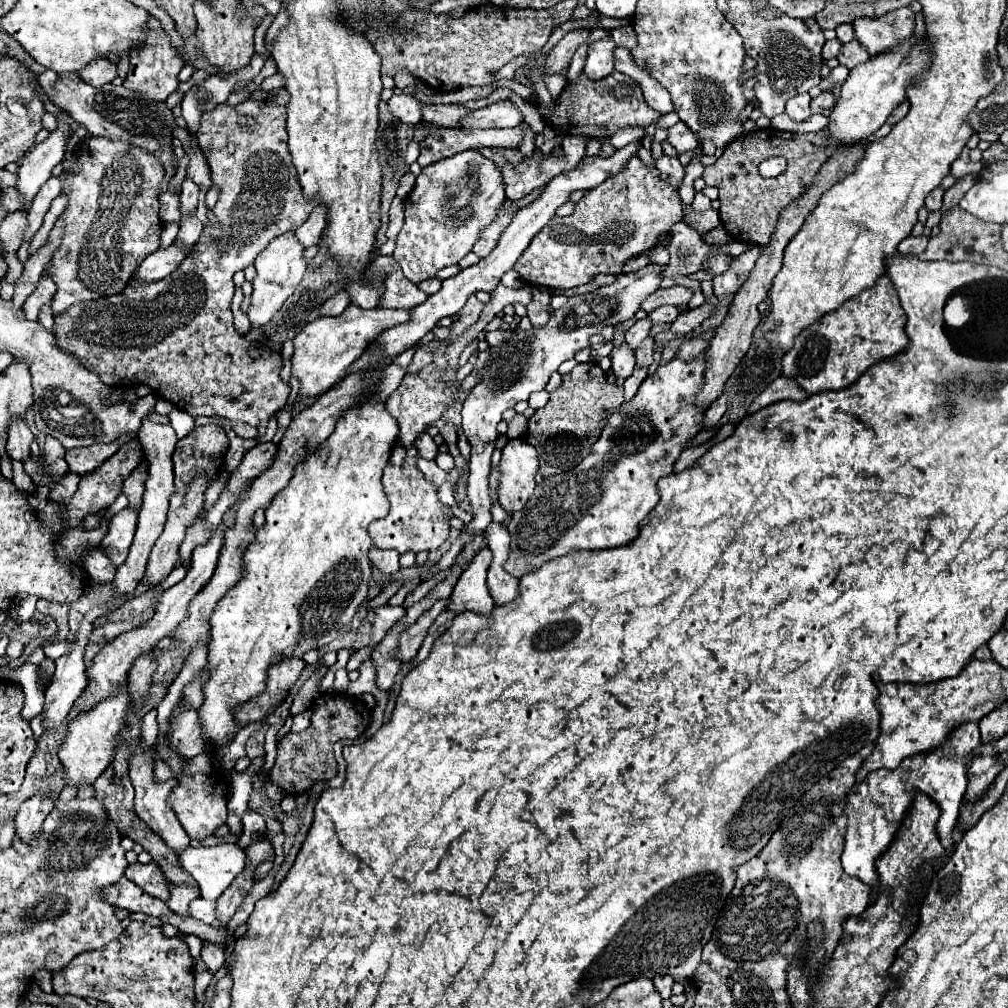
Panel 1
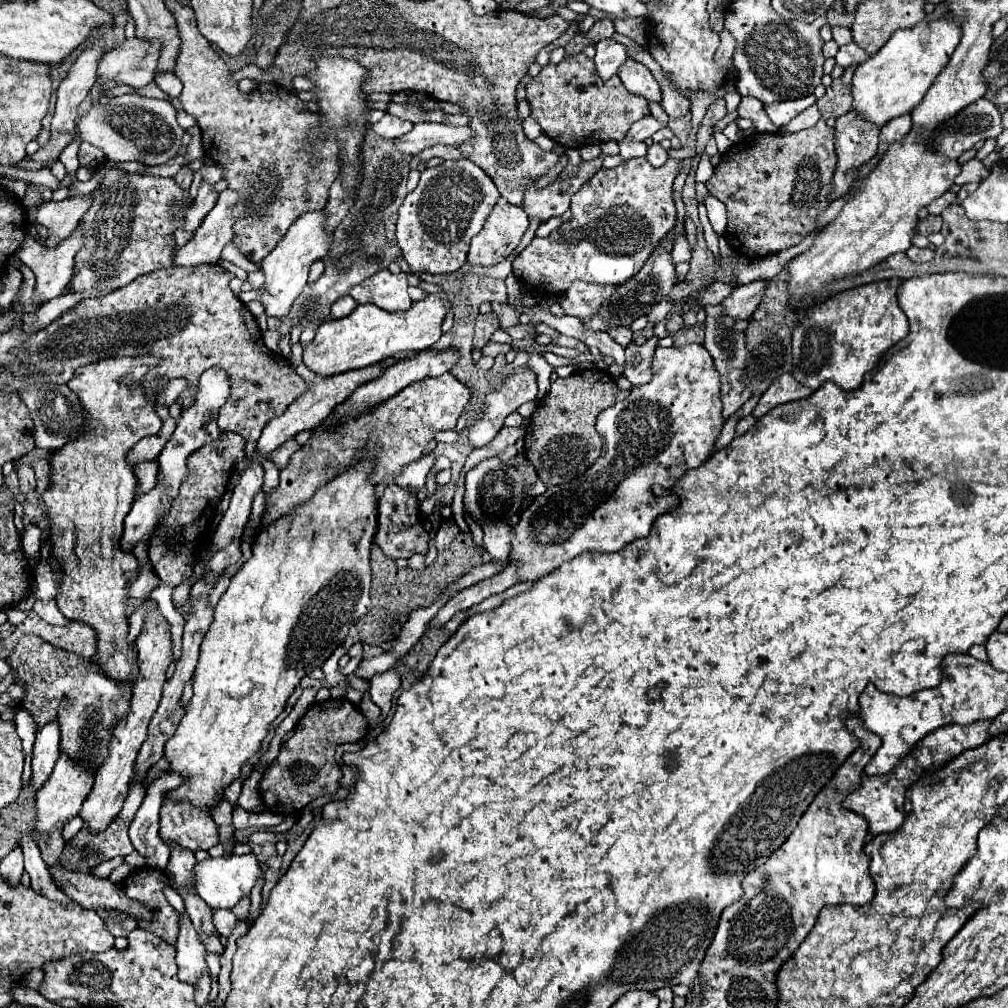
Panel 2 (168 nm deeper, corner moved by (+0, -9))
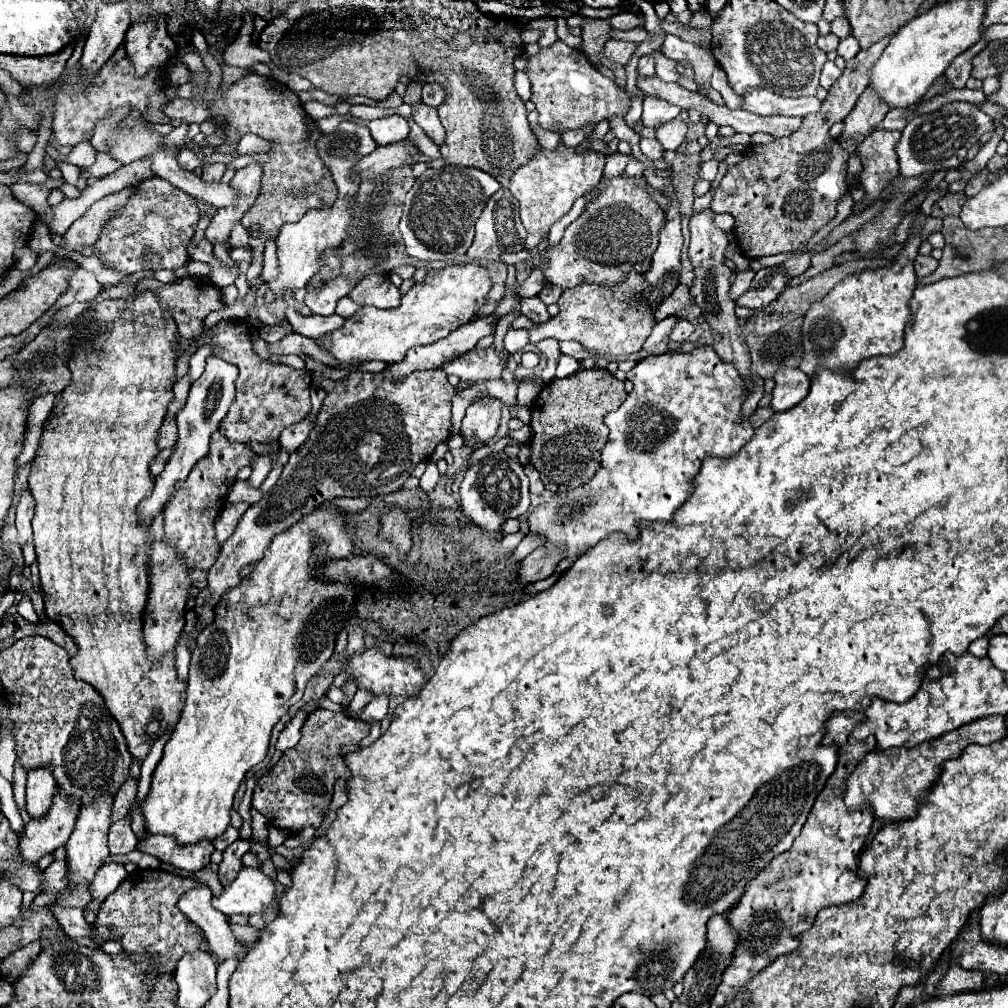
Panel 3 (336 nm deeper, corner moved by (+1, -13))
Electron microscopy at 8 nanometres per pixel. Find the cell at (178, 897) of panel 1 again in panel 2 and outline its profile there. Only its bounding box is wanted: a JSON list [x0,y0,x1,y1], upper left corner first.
[176,916,208,986]

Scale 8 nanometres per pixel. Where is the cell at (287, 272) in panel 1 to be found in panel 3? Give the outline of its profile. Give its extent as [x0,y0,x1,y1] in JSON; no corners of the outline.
[267,200,353,298]

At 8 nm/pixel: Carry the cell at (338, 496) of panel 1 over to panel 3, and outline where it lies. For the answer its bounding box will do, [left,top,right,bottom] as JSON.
[143,506,357,844]

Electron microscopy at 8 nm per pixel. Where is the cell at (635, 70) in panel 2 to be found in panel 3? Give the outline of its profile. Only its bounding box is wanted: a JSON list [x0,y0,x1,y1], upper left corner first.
[637,56,655,76]

